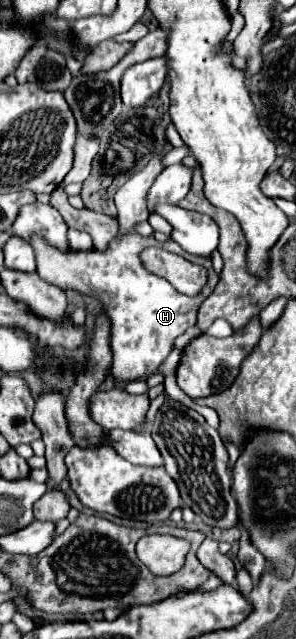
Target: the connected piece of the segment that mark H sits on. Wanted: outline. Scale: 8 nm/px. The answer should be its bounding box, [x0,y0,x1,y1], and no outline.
[30,234,218,382]

